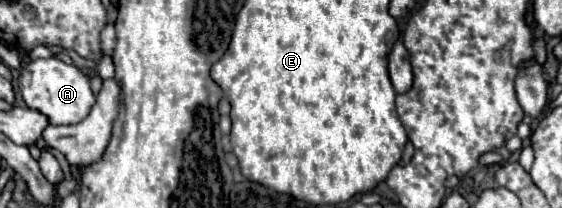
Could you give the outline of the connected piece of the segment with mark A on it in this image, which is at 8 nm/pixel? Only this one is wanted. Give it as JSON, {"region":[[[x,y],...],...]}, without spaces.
{"region":[[[40,58],[30,62],[28,66],[22,68],[18,80],[20,80],[20,94],[26,106],[46,114],[50,124],[78,124],[88,116],[90,108],[96,102],[90,90],[88,76],[76,66],[68,66],[58,58],[48,58],[48,60]]]}

